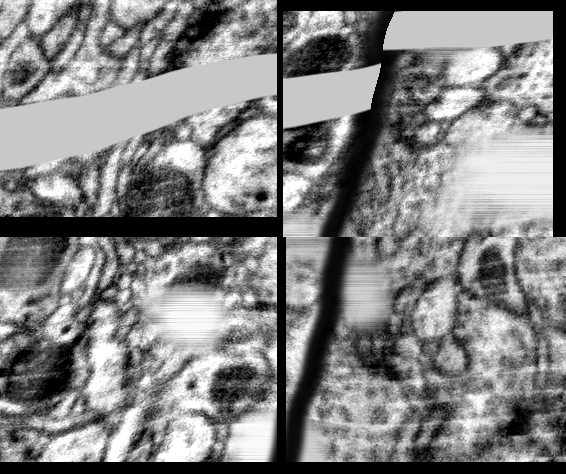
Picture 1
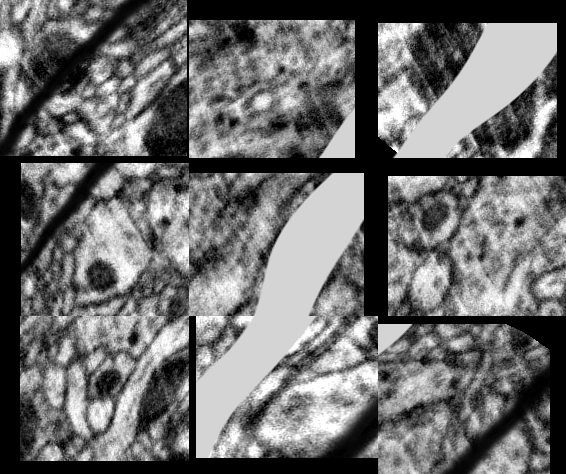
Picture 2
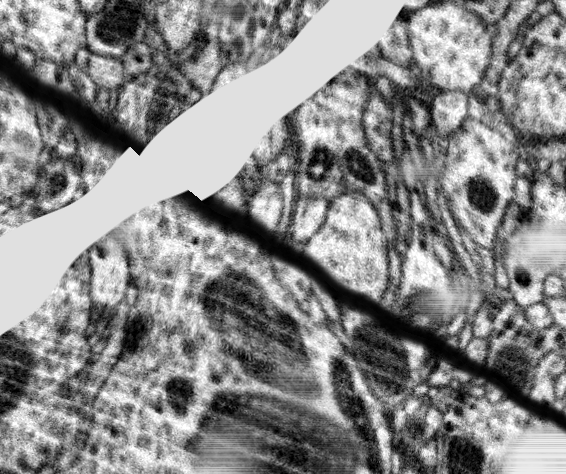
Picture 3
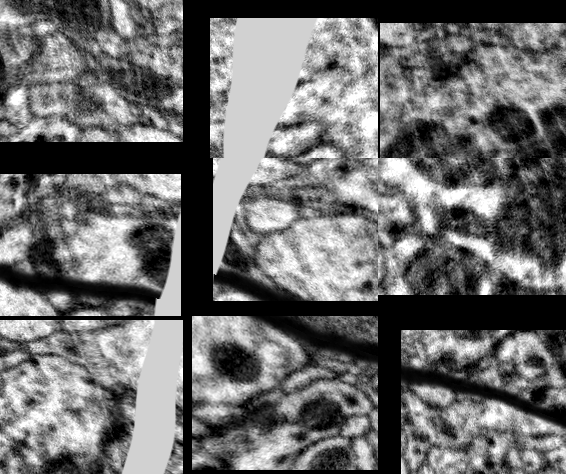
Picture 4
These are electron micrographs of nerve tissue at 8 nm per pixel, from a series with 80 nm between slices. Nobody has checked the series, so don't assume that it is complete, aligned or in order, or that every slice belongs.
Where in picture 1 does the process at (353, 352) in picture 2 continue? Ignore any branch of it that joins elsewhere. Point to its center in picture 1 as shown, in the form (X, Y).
(288, 188)

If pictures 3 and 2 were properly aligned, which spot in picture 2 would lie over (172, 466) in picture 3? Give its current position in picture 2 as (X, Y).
(384, 44)

